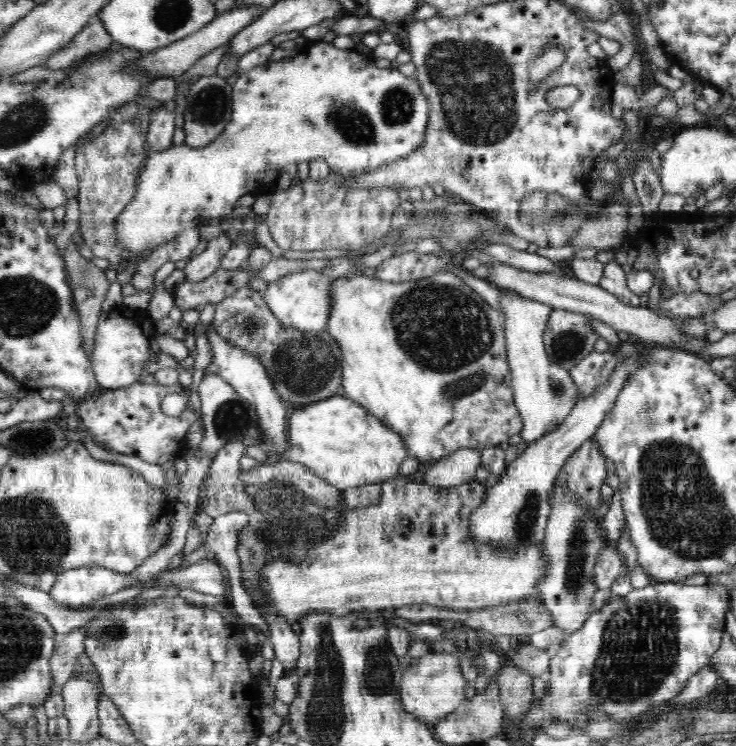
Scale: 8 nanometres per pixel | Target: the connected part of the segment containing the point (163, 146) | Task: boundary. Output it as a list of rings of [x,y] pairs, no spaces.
[[[164,105],[154,108],[150,114],[150,123],[146,138],[146,144],[150,147],[150,152],[160,152],[173,147],[176,115]]]

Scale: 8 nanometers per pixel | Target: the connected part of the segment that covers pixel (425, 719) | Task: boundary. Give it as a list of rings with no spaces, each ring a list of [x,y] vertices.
[[[429,652],[412,660],[403,675],[399,695],[403,707],[420,722],[434,726],[440,718],[452,714],[465,700],[466,679],[462,675],[459,658],[448,653]]]

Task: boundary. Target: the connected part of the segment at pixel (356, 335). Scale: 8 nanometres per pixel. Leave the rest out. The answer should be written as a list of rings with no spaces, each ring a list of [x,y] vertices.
[[[447,271],[411,282],[390,283],[368,278],[368,276],[354,276],[347,280],[340,278],[330,286],[330,314],[326,330],[336,339],[342,351],[341,389],[340,393],[362,405],[370,414],[379,418],[384,426],[396,431],[404,441],[407,453],[422,463],[426,460],[437,460],[447,457],[455,450],[471,448],[482,450],[486,446],[500,445],[508,441],[514,434],[521,434],[522,417],[512,394],[512,379],[507,361],[507,346],[500,314],[490,304],[476,293],[463,280]]]

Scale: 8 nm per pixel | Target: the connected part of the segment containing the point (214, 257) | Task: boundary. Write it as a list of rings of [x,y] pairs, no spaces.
[[[226,232],[207,242],[200,252],[191,260],[182,263],[186,282],[202,282],[216,274],[216,270],[221,268],[221,260],[224,254],[233,244]]]

